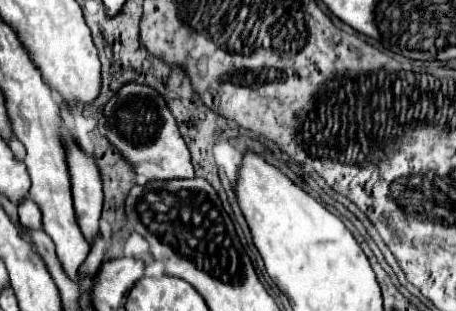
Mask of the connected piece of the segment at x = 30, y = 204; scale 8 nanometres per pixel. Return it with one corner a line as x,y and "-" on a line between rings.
26,199
26,203
22,203
22,207
18,207
18,215
20,215
20,223
24,227
42,229
42,211
32,199

